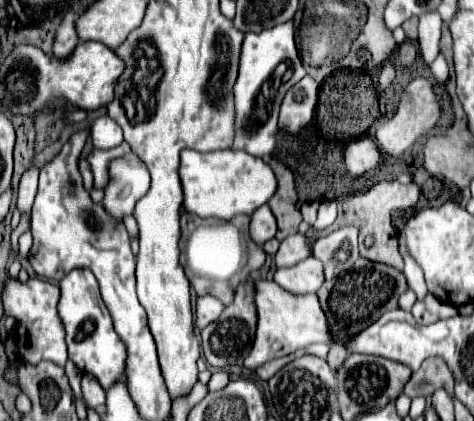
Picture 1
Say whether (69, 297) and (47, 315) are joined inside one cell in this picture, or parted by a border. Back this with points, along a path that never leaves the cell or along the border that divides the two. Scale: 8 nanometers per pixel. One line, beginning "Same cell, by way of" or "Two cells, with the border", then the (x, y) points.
Two cells, with the border (58, 284), (60, 289), (60, 299), (57, 307), (58, 316), (60, 317), (62, 324), (64, 325), (65, 341), (67, 344), (67, 353), (69, 359)

